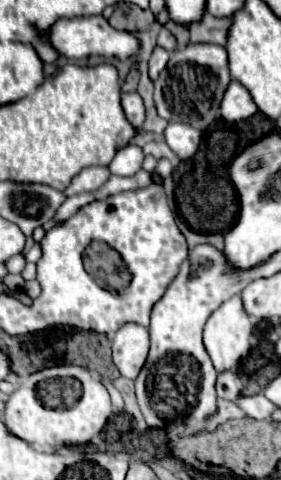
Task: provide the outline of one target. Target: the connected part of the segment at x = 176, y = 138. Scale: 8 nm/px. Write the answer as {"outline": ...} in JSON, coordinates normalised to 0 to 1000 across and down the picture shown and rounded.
{"outline":[[[601,256],[587,265],[587,294],[630,327],[665,331],[694,323],[715,294],[715,273],[680,269],[680,260],[651,256]]]}

